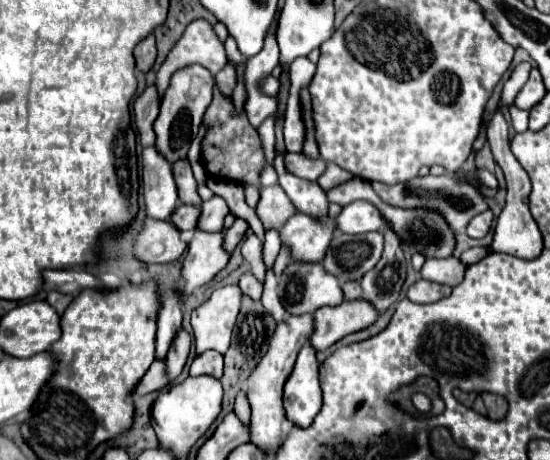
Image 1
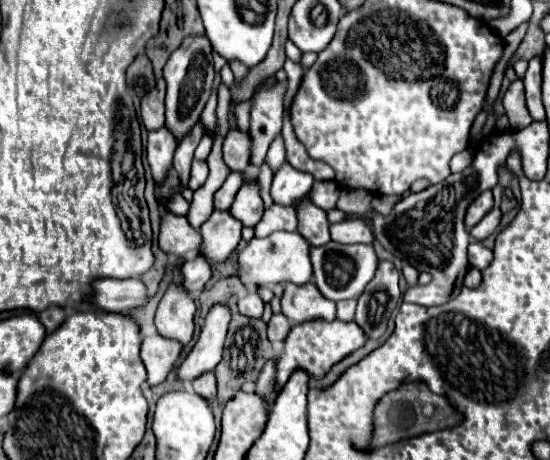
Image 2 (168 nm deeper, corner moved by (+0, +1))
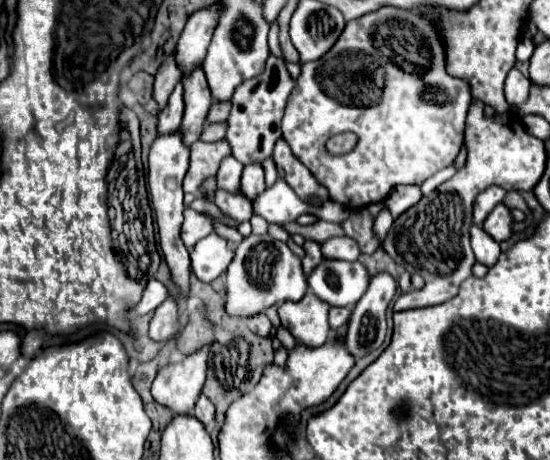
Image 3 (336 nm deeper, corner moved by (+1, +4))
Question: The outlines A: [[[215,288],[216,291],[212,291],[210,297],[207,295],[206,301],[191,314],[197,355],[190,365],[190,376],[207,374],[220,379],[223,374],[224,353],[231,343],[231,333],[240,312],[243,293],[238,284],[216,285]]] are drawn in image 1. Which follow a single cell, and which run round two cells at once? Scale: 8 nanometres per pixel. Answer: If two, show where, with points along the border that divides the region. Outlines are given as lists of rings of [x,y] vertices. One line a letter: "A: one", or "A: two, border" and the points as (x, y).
A: two, border (197, 354), (206, 349), (215, 349), (223, 354)

